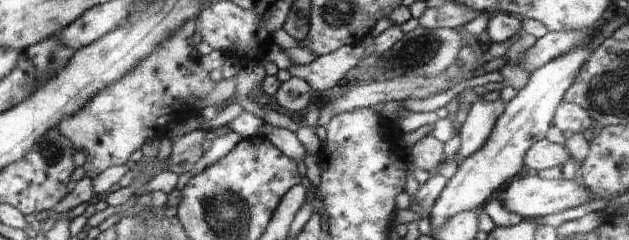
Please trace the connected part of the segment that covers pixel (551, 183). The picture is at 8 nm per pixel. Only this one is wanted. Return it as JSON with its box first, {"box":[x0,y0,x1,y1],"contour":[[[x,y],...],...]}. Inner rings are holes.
{"box":[497,174,590,220],"contour":[[[538,174],[514,179],[503,189],[500,189],[497,196],[502,199],[505,208],[510,213],[518,214],[524,220],[544,217],[544,215],[552,215],[560,213],[560,211],[564,212],[568,208],[582,205],[590,200],[586,188],[578,181],[578,178],[574,180],[547,180]]]}

